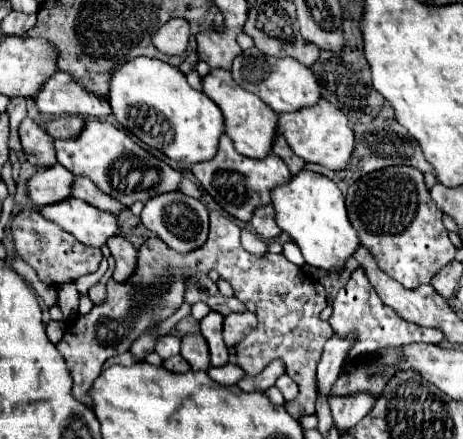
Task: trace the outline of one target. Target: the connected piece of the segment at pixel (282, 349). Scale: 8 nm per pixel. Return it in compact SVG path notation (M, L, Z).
M211 211L209 217L209 239L191 253L175 253L171 247L159 241L159 237L147 239L137 251L137 267L133 275L123 283L109 279L107 301L103 305L95 305L89 315L75 317L67 325L57 349L65 357L71 371L75 399L83 401L85 405L93 405L89 389L99 377L103 363L109 357L129 351L137 337L141 337L149 327L171 317L181 307L187 277L217 271L221 279L231 283L235 297L241 301L253 301L257 305L257 327L235 345L237 365L247 375L259 375L273 359L281 359L285 363L285 373L299 385L299 395L293 401L287 401L285 409L297 421L305 415L315 415L315 369L323 351L323 341L327 341L327 337L333 333L331 325L319 319L319 313L327 307L325 287L319 281L309 279L303 269L287 261L283 253L269 253L265 257L247 253L239 241L241 231L229 217L221 215L219 211Z

